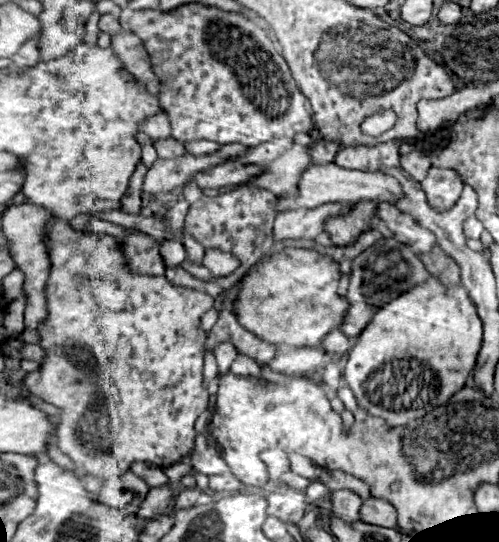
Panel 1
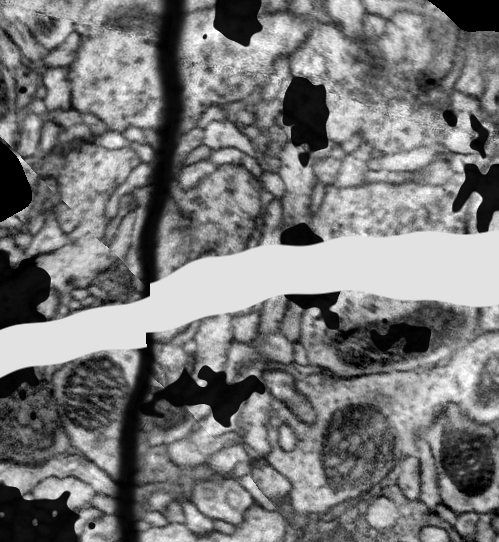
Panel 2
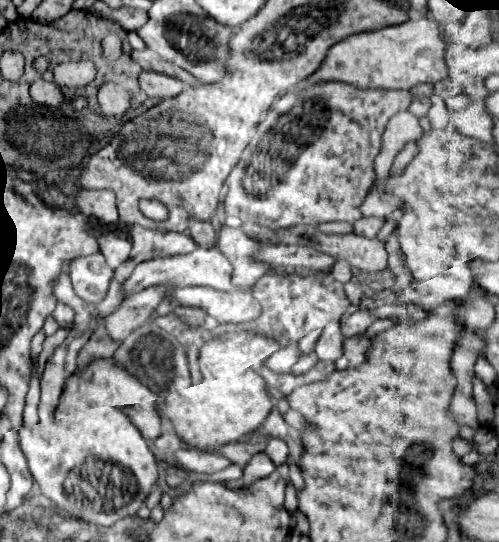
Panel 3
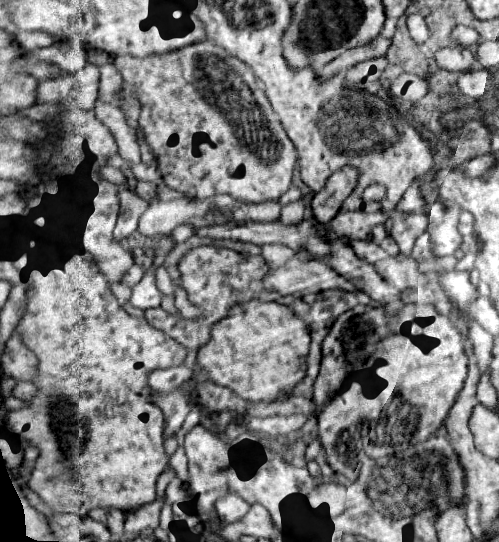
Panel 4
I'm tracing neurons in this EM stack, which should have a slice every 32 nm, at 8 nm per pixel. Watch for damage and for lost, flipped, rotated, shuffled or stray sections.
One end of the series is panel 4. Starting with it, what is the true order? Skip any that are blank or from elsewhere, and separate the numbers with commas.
4, 2, 3, 1

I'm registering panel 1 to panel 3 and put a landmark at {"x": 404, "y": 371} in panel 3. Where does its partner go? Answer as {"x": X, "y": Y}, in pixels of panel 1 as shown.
{"x": 95, "y": 277}

